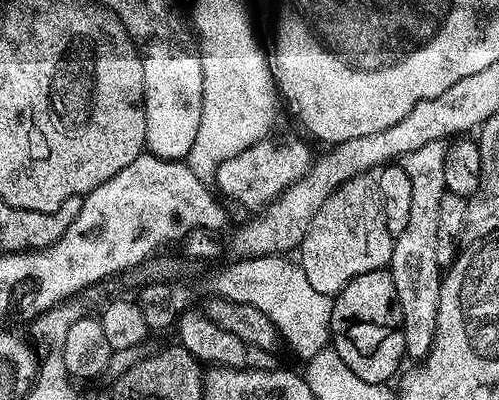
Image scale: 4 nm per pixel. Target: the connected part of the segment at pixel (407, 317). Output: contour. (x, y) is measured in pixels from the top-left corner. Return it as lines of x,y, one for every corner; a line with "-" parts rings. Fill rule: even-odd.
436,141
427,143
407,153
403,157
403,166
407,177
411,177
411,199
417,199
417,207
411,207
417,211
417,215
429,215
429,247
401,247
401,275
395,280
395,293
397,302
401,305
401,328
405,330
405,354
411,360
420,361
431,349
435,337
435,325
437,324
437,298
441,292
441,280
443,268
435,261
435,241
437,240
437,214
441,198
447,194
443,173
445,172
445,158
447,147
444,142

